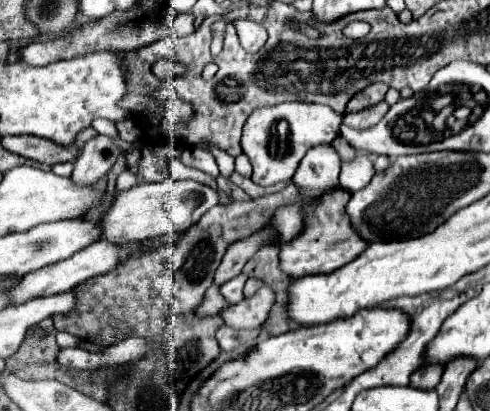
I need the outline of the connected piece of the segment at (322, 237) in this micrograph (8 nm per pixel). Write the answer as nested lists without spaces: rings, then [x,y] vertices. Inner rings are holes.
[[[336,188],[336,190],[330,190],[328,194],[324,194],[322,198],[318,198],[316,202],[310,202],[316,206],[304,208],[306,224],[302,228],[302,234],[292,238],[290,244],[282,246],[282,252],[280,252],[284,272],[288,272],[296,278],[310,276],[310,274],[330,274],[330,272],[346,266],[354,258],[358,258],[368,248],[368,242],[364,238],[360,238],[360,234],[356,232],[356,228],[350,222],[350,216],[346,214],[348,200],[350,200],[350,192],[344,188]]]

